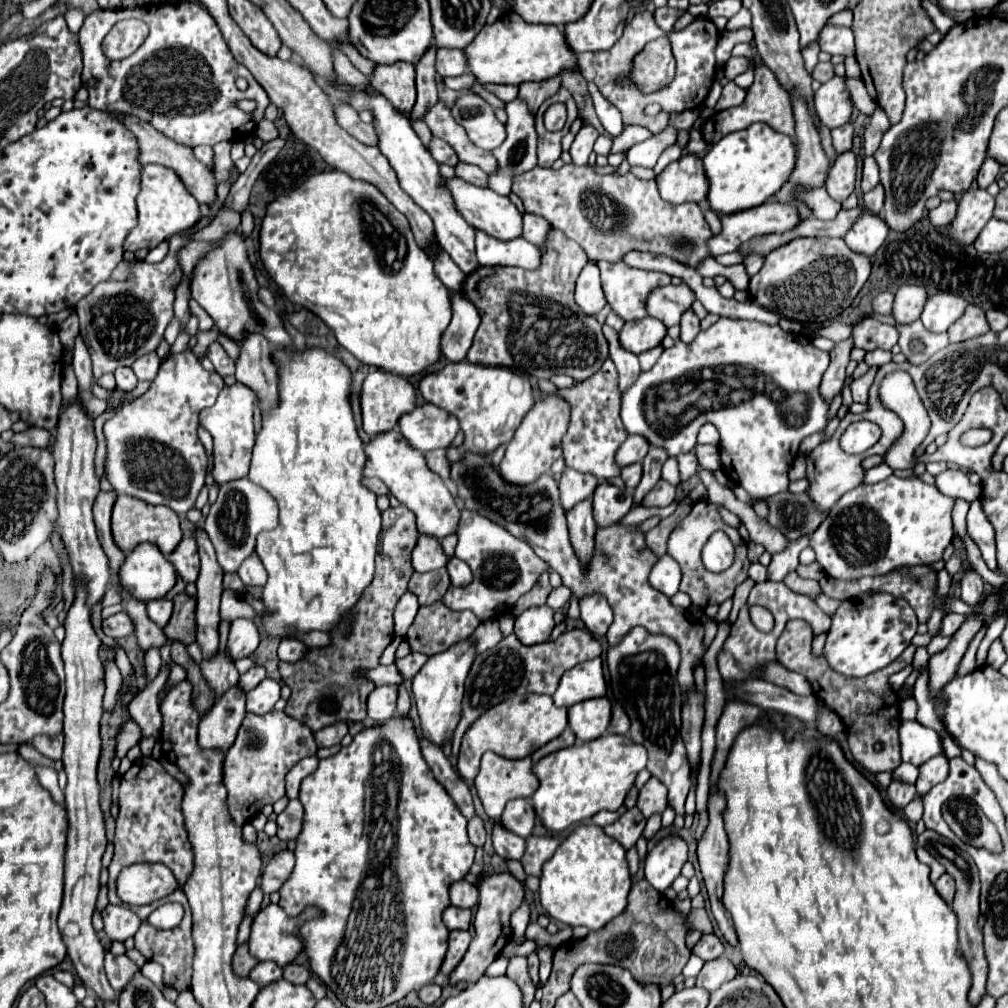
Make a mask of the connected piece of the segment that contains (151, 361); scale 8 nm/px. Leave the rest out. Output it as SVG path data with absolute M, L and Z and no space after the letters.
M150 352L146 356L140 356L132 364L132 370L138 376L138 380L148 380L148 382L152 382L156 378L158 368L160 368L160 358L156 356L156 352Z

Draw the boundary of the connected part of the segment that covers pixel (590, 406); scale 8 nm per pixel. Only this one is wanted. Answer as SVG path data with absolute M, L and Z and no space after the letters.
M608 358L604 366L584 382L574 384L572 388L558 390L558 396L566 398L572 404L570 428L564 436L564 460L568 466L578 468L580 472L590 472L598 480L608 480L620 476L616 464L616 450L626 440L628 432L620 420L620 390L618 390L618 370Z

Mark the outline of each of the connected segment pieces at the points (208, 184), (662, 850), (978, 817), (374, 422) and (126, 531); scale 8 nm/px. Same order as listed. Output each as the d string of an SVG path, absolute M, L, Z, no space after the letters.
M120 116L122 122L126 124L128 130L132 130L140 142L140 160L142 164L162 164L168 166L172 170L176 170L176 174L184 180L184 184L188 186L188 190L194 194L194 198L200 204L212 204L216 200L216 178L212 174L212 170L208 166L204 166L202 162L198 162L192 154L192 148L186 148L170 138L166 138L162 132L158 132L156 128L152 128L150 124L138 120L136 116Z
M680 836L662 838L646 856L646 880L658 890L666 892L680 876L682 866L688 860L688 844Z
M966 796L950 798L942 806L942 816L950 830L966 844L974 844L976 848L986 848L988 852L1000 854L1002 842L994 824L984 816L982 808L974 804L974 800Z
M372 370L362 386L360 402L362 402L364 432L368 436L376 436L376 434L392 430L398 424L402 414L412 412L416 408L416 392L414 392L414 386L406 378L396 376L396 374L388 374L382 370Z
M118 496L116 504L114 504L114 512L112 512L112 536L114 536L116 546L122 552L134 550L140 542L152 542L160 548L160 552L164 556L168 556L180 544L182 530L180 530L178 516L170 508L152 506L138 498L132 498L132 496Z

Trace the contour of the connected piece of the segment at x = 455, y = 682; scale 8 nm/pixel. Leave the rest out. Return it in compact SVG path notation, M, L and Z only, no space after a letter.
M468 636L466 640L460 640L458 644L450 646L446 652L430 656L430 660L424 664L424 668L412 678L412 694L414 694L416 706L418 706L422 736L436 746L444 746L444 742L452 738L452 734L460 722L464 682L470 672L470 664L474 662L474 656L476 656L474 640L472 640L472 636Z

